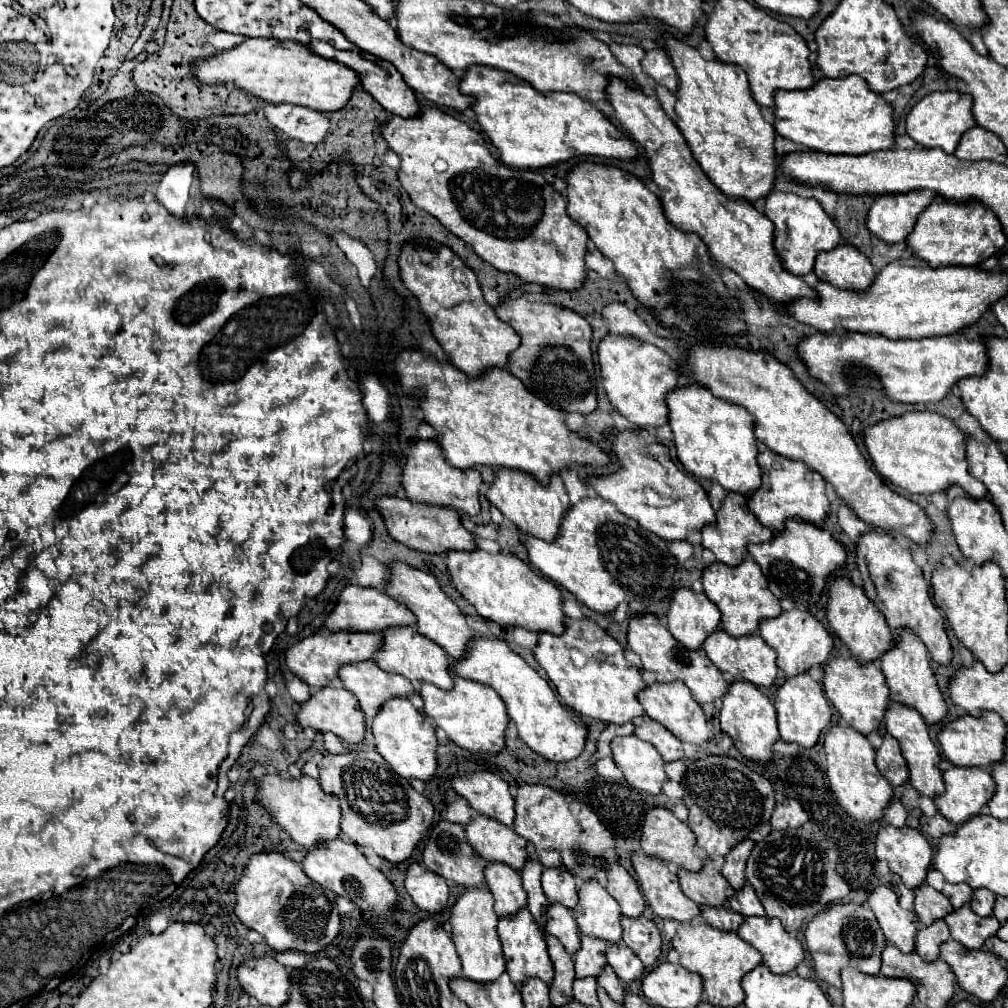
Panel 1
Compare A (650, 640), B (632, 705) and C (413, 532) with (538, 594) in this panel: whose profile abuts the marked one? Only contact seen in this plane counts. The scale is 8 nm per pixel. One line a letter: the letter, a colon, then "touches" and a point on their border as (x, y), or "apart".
A: apart
B: touches (553, 633)
C: touches (460, 550)

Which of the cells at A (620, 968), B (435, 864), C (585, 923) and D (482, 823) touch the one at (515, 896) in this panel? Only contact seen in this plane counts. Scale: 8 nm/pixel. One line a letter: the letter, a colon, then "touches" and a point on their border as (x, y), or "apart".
A: apart
B: touches (483, 874)
C: apart
D: touches (506, 865)

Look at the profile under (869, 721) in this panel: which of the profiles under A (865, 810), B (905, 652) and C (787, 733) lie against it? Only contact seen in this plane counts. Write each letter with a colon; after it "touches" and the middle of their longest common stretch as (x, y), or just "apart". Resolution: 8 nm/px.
A: touches (854, 728)
B: touches (885, 680)
C: touches (825, 695)

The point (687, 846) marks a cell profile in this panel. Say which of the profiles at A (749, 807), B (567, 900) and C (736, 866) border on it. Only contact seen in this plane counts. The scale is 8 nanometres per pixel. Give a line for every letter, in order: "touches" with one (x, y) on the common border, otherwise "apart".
A: touches (695, 835)
B: apart
C: apart

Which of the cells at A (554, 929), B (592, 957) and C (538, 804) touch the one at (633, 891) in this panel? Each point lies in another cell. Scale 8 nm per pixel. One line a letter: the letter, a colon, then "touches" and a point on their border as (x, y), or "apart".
A: apart
B: apart
C: touches (608, 868)

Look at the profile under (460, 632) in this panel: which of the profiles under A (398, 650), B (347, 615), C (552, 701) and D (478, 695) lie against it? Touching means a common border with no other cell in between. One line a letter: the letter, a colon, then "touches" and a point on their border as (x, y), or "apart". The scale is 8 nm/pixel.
A: touches (433, 642)
B: touches (403, 604)
C: touches (465, 653)
D: apart

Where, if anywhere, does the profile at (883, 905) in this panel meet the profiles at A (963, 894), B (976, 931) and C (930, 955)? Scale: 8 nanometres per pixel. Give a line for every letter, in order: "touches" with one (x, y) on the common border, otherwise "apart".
A: apart
B: apart
C: touches (916, 936)

